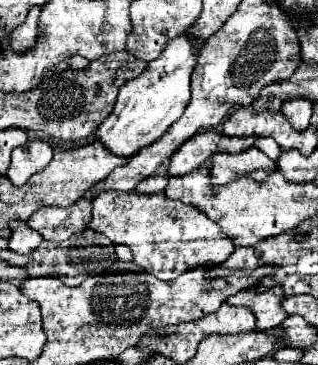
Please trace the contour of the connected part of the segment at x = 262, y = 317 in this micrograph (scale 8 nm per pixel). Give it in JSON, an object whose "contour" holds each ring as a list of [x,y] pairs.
{"contour":[[[273,286],[271,290],[241,290],[235,296],[227,300],[227,304],[233,306],[247,306],[253,310],[257,318],[257,330],[269,330],[279,326],[285,320],[285,310],[281,308],[283,290],[279,286]]]}

